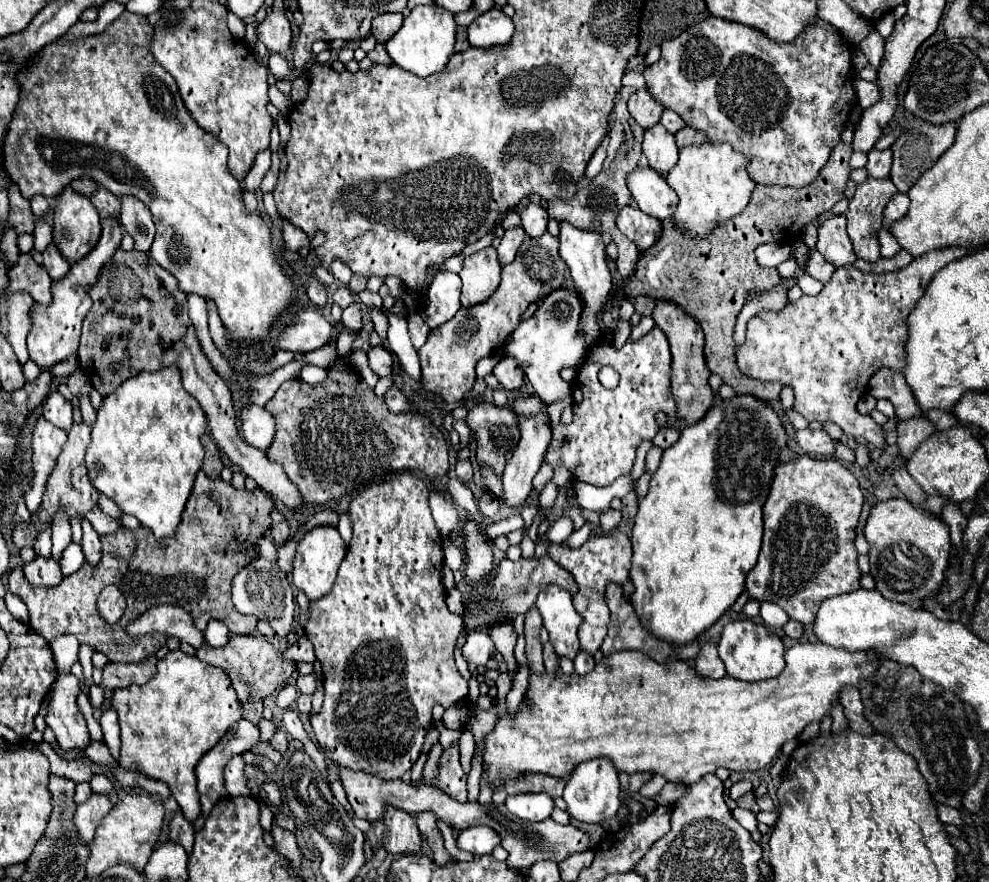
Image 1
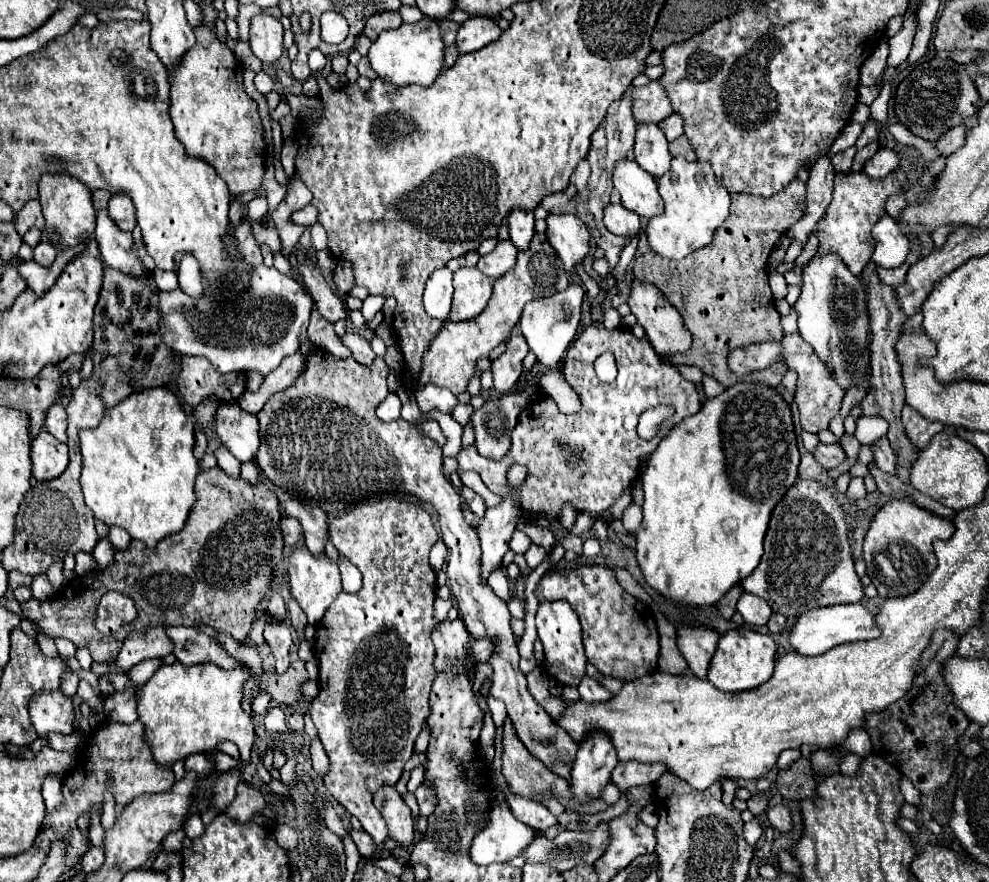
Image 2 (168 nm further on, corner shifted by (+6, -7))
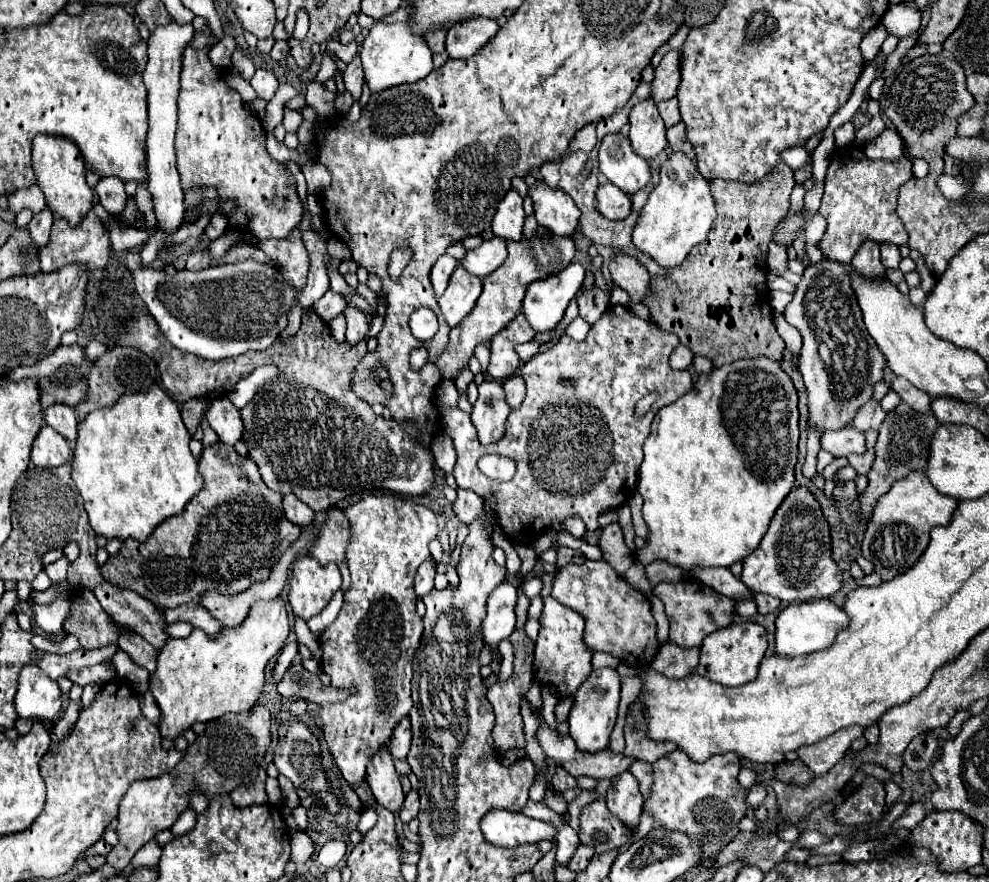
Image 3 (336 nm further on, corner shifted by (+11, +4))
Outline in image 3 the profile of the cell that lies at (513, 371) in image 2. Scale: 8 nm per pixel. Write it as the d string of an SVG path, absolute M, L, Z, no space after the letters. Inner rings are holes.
M520 313L514 321L510 321L496 337L490 339L490 351L492 359L488 365L488 375L492 375L496 381L504 381L510 375L516 373L520 365L520 357L514 351L516 345L532 341L534 339L534 329L528 325L524 313Z

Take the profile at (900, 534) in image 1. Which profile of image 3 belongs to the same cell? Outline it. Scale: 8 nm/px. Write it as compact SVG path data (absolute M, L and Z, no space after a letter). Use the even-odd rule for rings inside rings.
M912 471L878 499L872 519L864 531L862 555L872 561L874 571L880 573L882 581L894 579L918 561L930 541L930 529L936 525L948 525L956 507L958 499L938 493L924 471Z

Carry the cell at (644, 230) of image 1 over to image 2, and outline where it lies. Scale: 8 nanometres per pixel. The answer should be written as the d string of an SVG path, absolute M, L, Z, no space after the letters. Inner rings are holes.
M609 204L605 208L605 226L609 232L617 234L617 236L627 236L627 238L635 238L641 234L641 218L635 212L625 210L621 204Z

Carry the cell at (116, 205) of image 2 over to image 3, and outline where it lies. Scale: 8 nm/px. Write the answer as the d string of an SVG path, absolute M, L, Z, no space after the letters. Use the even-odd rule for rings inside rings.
M102 177L96 185L96 193L98 193L100 203L104 205L104 209L110 215L124 211L128 197L126 197L126 191L124 191L124 183L118 177Z

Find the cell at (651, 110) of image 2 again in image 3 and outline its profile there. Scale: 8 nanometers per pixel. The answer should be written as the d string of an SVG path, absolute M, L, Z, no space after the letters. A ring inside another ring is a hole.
M670 49L662 63L656 67L656 77L652 81L652 99L664 101L674 97L680 85L680 49Z

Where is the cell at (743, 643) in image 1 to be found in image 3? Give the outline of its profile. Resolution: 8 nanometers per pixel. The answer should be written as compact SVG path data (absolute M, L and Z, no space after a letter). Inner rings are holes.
M754 621L744 623L732 623L724 629L714 631L708 635L702 643L702 655L698 663L698 673L714 683L726 685L726 687L738 687L748 681L754 681L758 673L758 665L766 653L766 629Z

